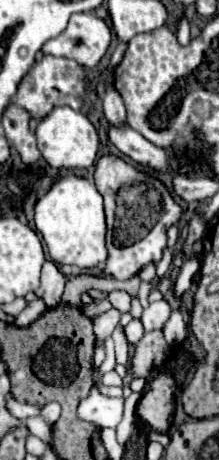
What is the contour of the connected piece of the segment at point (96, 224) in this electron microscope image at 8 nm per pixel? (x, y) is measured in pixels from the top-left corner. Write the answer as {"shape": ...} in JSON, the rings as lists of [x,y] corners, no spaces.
{"shape":[[[60,177],[50,187],[50,191],[36,201],[34,225],[42,233],[42,239],[48,247],[52,261],[58,265],[76,265],[80,269],[90,269],[98,263],[104,263],[104,259],[108,257],[104,243],[106,223],[102,199],[94,183],[90,183],[86,177]]]}

